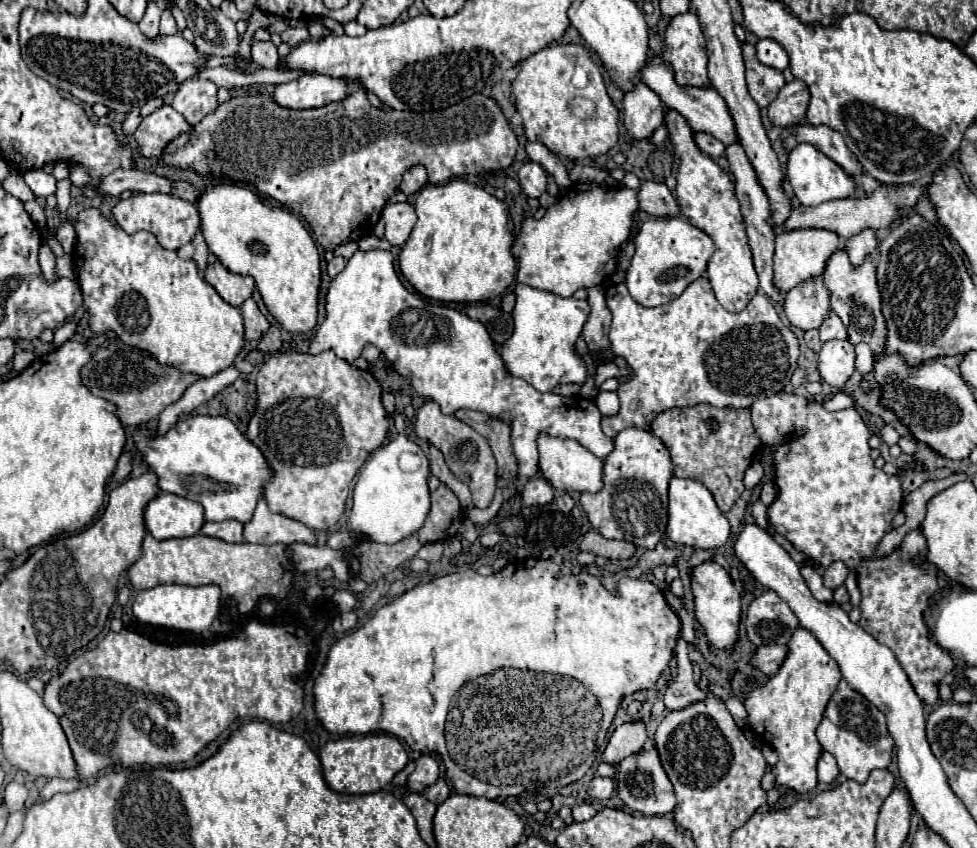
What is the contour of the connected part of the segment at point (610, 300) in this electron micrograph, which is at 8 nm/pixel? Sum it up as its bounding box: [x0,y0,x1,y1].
[602,276,800,438]

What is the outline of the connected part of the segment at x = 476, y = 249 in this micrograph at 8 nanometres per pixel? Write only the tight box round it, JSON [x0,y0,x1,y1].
[398,178,516,302]

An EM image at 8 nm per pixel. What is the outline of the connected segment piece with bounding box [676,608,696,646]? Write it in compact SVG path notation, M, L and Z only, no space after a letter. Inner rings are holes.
M680 608L680 610L676 610L676 614L678 614L678 618L682 620L682 630L680 630L680 636L688 642L688 644L692 644L694 646L694 618L688 614L688 610L686 608Z

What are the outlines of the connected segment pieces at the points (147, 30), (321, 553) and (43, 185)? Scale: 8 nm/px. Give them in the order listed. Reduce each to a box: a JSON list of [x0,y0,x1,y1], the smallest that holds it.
[[138,2,162,38],[288,544,350,582],[24,170,56,196]]

